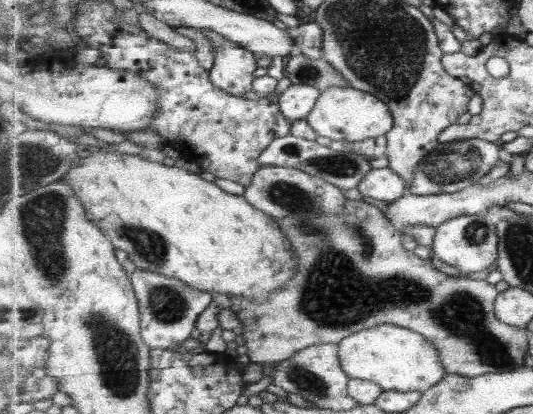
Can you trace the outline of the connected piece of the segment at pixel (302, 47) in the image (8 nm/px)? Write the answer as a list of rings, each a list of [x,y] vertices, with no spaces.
[[[306,22],[294,28],[287,28],[293,36],[292,55],[307,54],[311,60],[321,60],[324,57],[324,31],[317,22]]]

